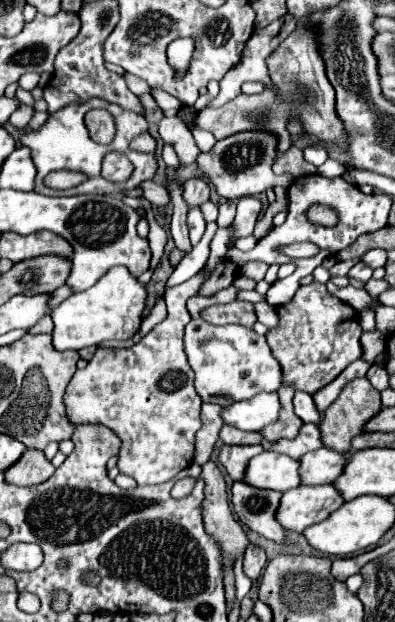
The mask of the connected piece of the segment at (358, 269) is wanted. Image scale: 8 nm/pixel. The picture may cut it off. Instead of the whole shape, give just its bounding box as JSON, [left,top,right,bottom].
[348,260,372,282]

